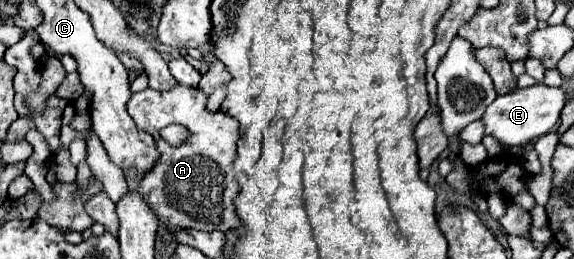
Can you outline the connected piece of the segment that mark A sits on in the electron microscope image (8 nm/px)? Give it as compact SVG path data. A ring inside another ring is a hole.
M177 85L167 93L159 93L151 87L145 91L133 93L127 103L127 111L137 123L139 129L147 131L159 151L159 159L155 167L143 177L141 189L143 197L155 207L155 213L161 219L161 227L165 231L171 229L203 229L203 231L227 231L237 229L239 219L235 215L233 199L239 193L239 185L233 173L233 161L237 157L235 145L239 139L237 121L227 113L209 113L205 109L207 95L197 87ZM169 123L181 123L185 127L195 127L187 145L173 147L159 135L159 129Z

